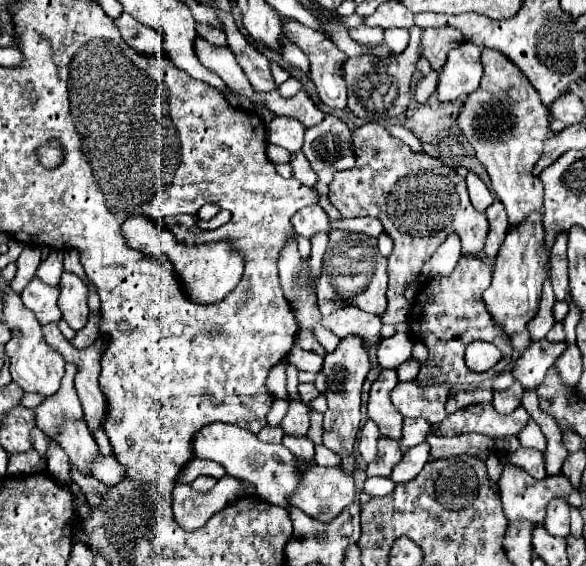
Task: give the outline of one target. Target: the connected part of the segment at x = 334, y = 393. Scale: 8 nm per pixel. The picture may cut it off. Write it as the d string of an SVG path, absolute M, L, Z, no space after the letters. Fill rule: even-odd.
M357 336L343 338L339 348L325 356L325 364L323 364L323 372L329 374L329 386L325 392L329 408L325 412L325 422L323 422L323 444L335 454L339 454L341 470L345 470L347 474L355 472L353 446L361 424L361 386L365 382L369 366L371 364L367 350L361 346L361 338Z

